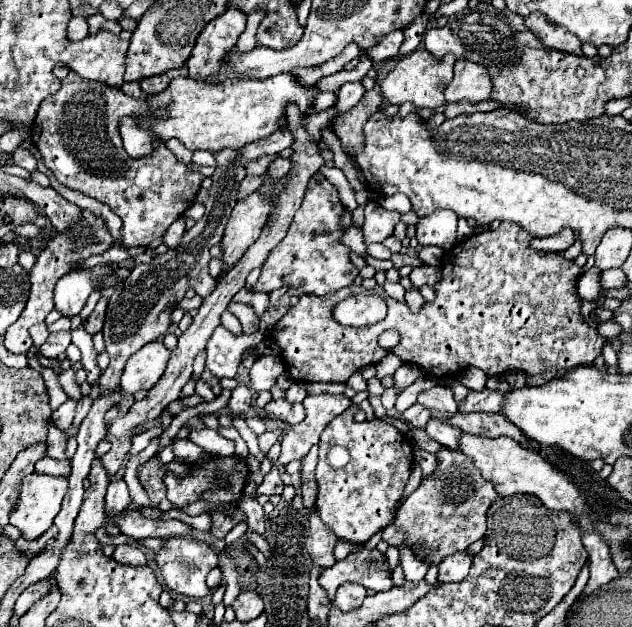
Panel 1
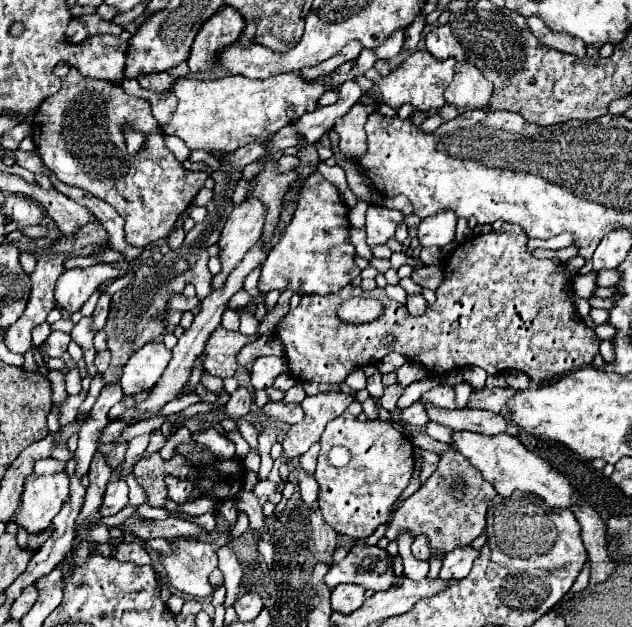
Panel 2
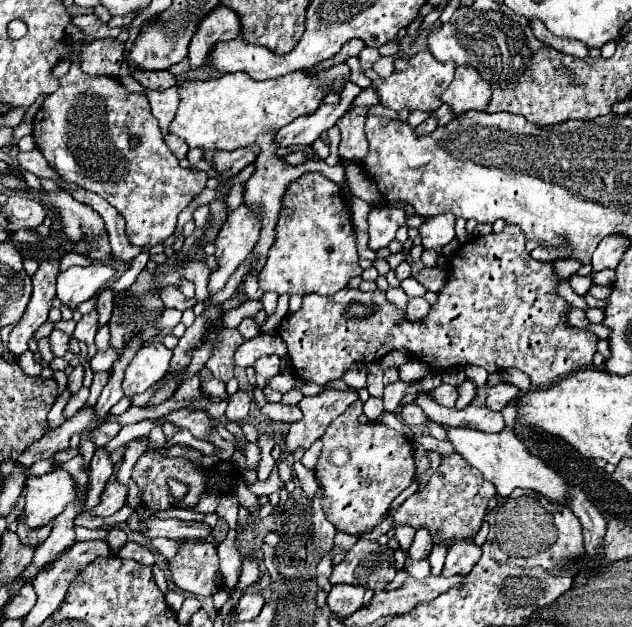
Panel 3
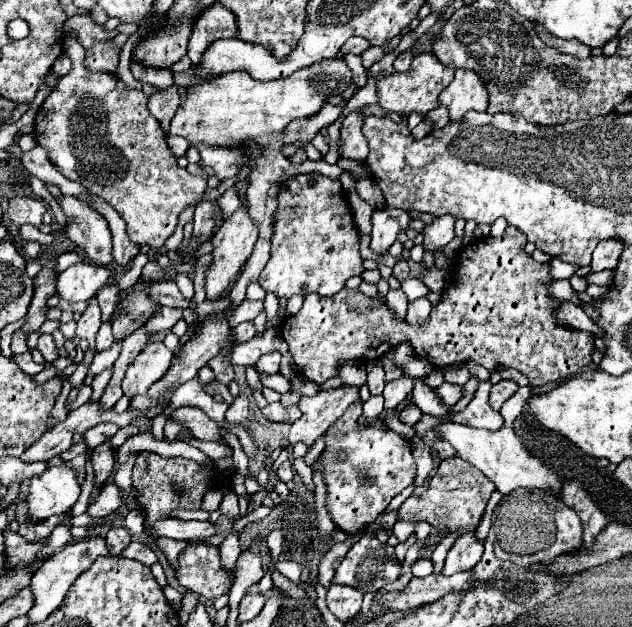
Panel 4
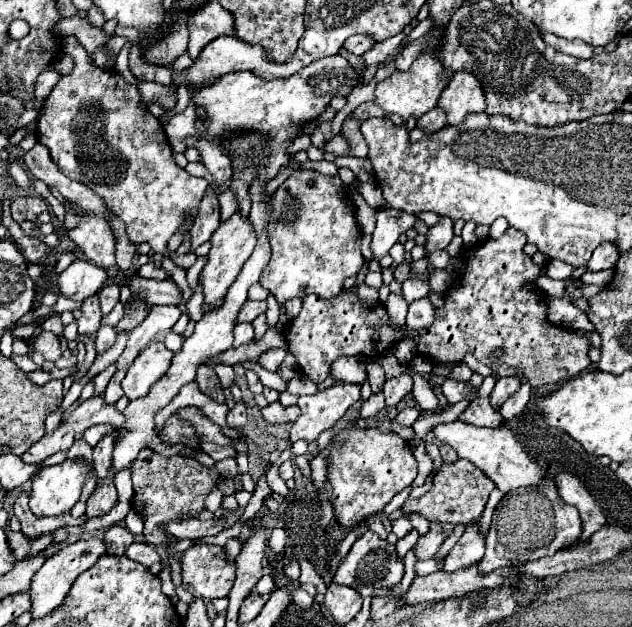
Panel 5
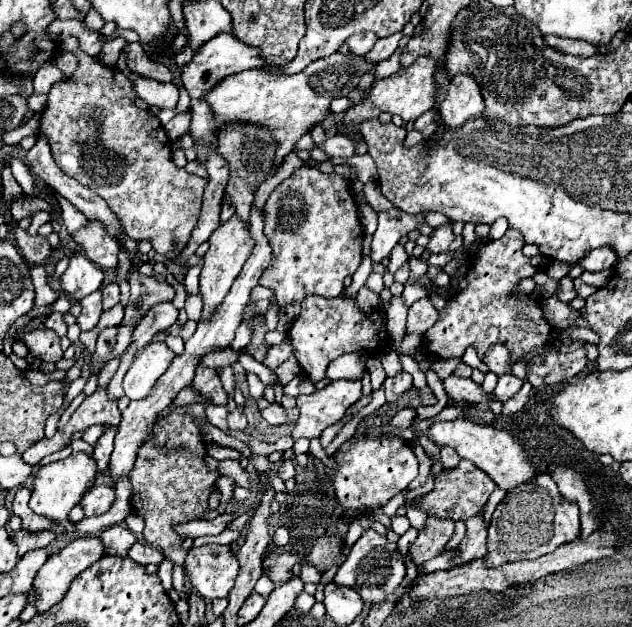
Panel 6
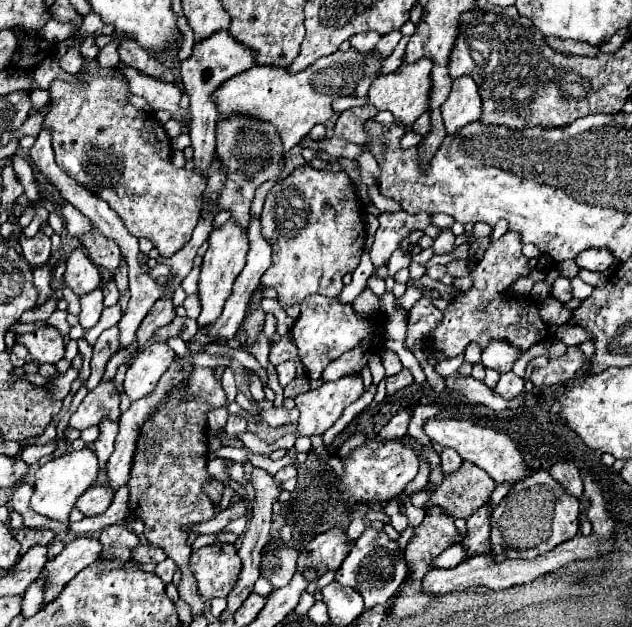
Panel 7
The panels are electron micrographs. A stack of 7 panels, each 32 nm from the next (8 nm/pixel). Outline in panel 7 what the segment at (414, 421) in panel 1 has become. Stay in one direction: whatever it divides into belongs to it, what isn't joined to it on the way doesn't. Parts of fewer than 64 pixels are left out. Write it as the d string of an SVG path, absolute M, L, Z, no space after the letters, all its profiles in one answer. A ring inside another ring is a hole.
M402 410L398 412L390 422L388 422L388 434L390 438L402 438L408 430L408 424L410 424L410 418L412 418L412 410Z

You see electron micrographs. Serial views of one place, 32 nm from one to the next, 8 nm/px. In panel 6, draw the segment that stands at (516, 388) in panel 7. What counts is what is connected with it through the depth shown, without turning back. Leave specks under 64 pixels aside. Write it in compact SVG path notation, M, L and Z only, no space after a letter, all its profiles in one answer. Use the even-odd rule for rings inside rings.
M506 374L506 376L500 376L494 392L492 392L492 398L494 400L500 400L500 402L506 402L508 398L512 398L518 390L522 388L522 380L514 374Z

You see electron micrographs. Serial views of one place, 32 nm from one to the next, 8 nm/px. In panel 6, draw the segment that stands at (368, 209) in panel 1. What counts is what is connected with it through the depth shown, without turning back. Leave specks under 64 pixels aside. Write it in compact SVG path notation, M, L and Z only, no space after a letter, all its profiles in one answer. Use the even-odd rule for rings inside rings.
M388 210L378 212L378 228L372 238L372 262L382 262L382 258L390 256L390 250L398 244L402 236L406 236L410 230L416 230L418 224L424 222L420 214L408 214L400 210Z

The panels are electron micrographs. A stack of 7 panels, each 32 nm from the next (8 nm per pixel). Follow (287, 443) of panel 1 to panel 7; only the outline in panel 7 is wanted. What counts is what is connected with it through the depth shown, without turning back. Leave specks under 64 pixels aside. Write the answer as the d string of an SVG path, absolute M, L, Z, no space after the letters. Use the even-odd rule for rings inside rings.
M356 374L344 376L336 382L326 382L312 392L298 394L296 408L300 410L300 420L296 436L324 434L324 430L328 430L342 416L346 406L362 396L362 392L362 378Z

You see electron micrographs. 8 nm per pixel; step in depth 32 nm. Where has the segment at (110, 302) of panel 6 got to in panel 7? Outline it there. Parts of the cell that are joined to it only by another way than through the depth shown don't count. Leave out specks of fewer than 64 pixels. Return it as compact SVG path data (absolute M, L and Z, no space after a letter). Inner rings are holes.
M114 280L106 282L106 284L102 286L102 292L104 292L104 306L106 306L106 308L108 308L108 306L114 306L114 304L118 302L120 292L118 292L118 288L116 288L116 282L114 282Z

